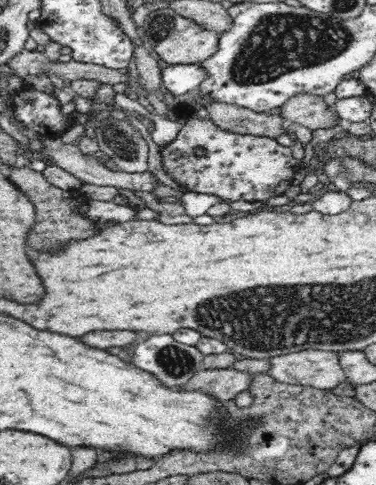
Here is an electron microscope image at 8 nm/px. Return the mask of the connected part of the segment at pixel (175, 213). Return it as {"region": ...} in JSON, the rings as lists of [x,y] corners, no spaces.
{"region":[[[132,190],[134,196],[138,196],[144,203],[146,208],[156,212],[155,220],[162,224],[180,225],[194,224],[194,217],[188,215],[184,205],[179,202],[170,203],[163,199],[159,199],[148,191]]]}

